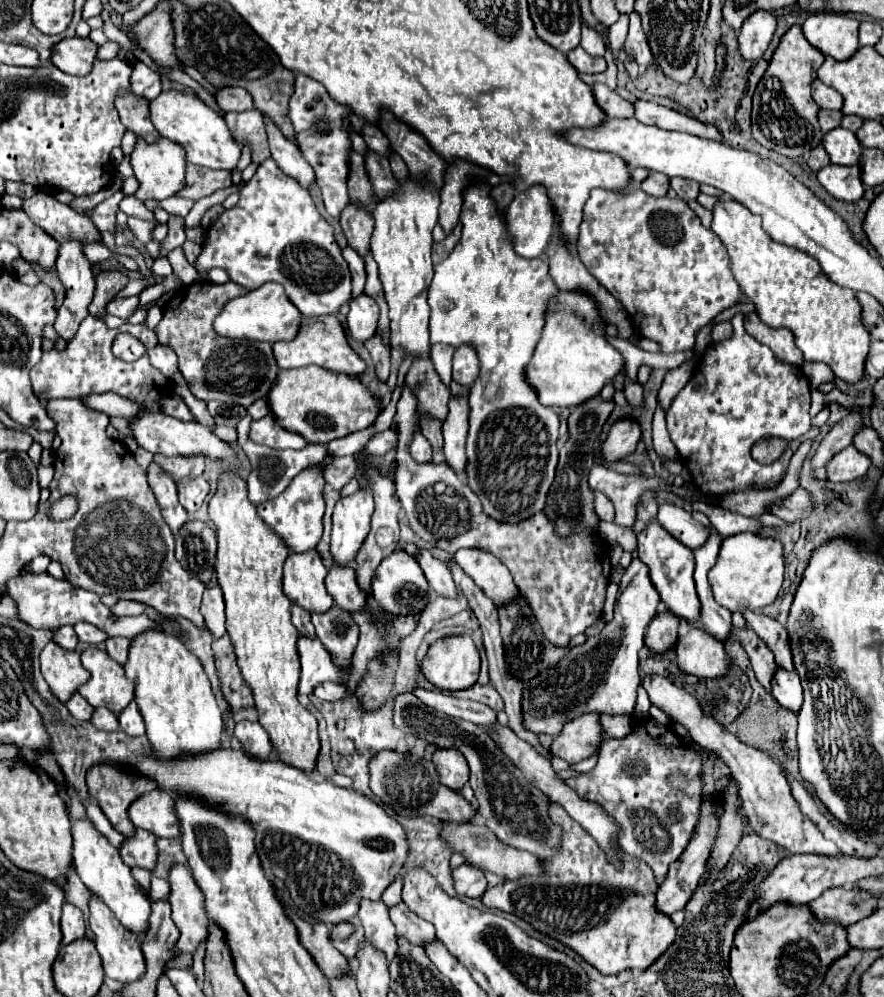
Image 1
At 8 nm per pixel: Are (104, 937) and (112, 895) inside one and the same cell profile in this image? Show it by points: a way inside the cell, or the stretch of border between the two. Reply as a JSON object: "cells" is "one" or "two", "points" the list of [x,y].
{"cells":"two","points":[[92,896],[99,897],[109,907],[110,912],[113,912],[119,923],[125,929],[134,933],[134,936],[138,936],[141,939]]}

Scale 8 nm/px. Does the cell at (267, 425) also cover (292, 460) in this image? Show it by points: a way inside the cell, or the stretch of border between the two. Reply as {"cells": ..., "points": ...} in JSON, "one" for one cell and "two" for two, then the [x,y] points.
{"cells":"two","points":[[252,420],[248,436],[257,445],[264,445],[265,447],[278,450],[301,450],[308,444]]}

